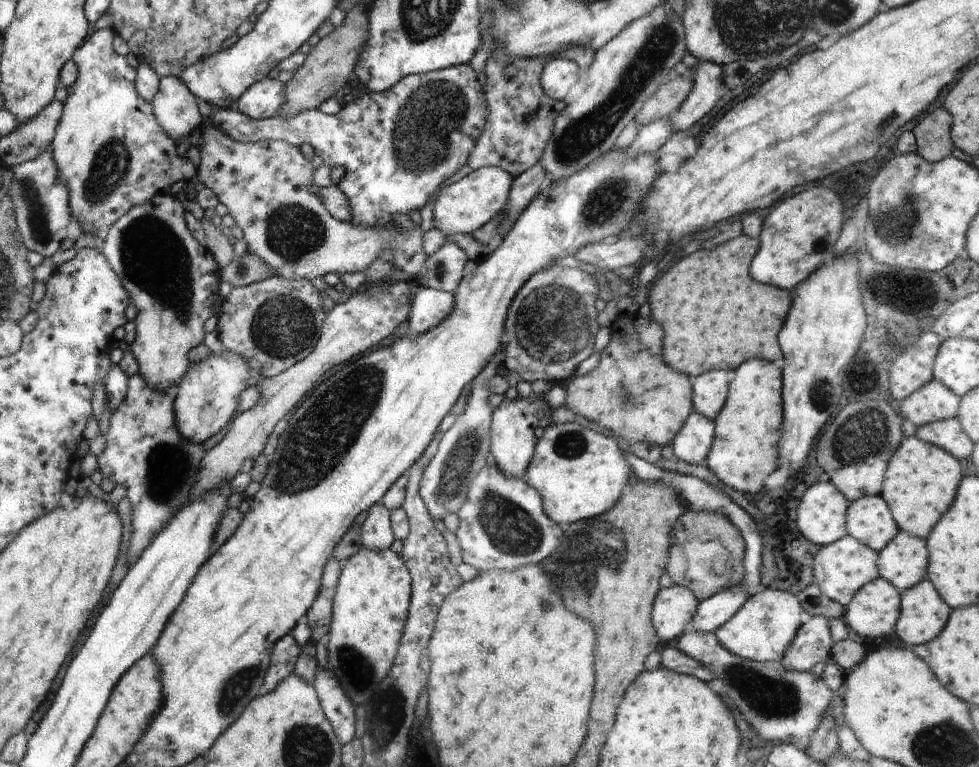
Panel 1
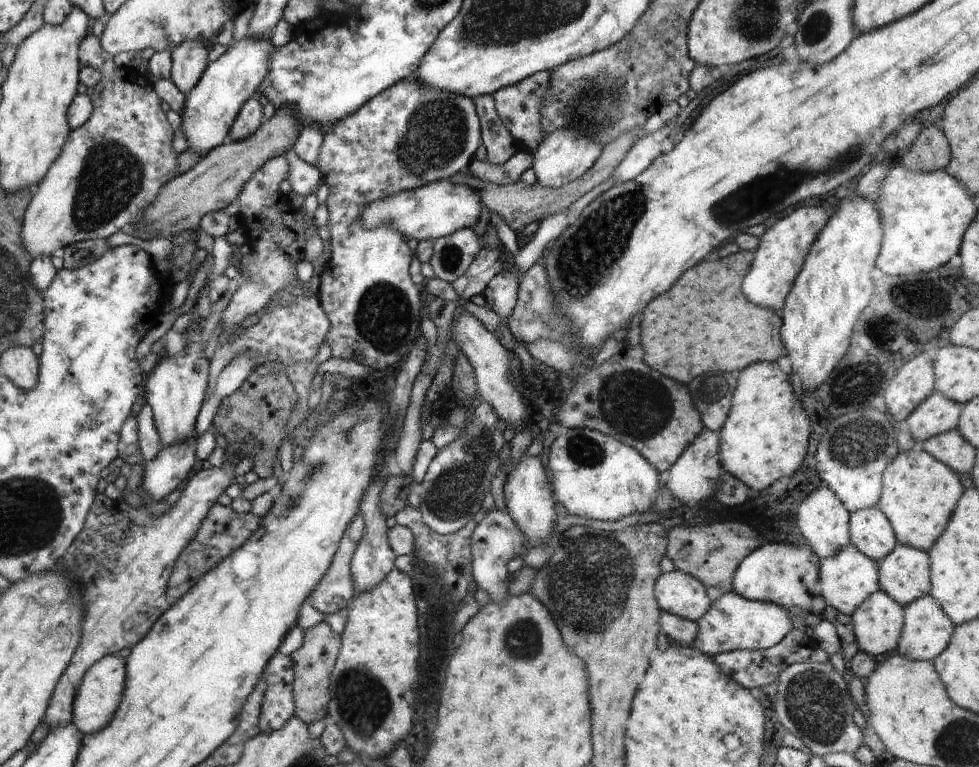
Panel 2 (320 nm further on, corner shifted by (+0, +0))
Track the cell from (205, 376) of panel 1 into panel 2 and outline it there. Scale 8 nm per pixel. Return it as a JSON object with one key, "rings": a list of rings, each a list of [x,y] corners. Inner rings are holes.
{"rings":[[[197,436],[162,447],[156,459],[143,465],[141,488],[150,498],[161,501],[175,488],[180,488],[190,477],[192,465],[197,460],[195,442]]]}

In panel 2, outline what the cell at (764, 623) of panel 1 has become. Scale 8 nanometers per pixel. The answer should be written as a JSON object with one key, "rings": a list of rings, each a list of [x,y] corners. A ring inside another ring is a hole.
{"rings":[[[730,591],[715,601],[711,601],[708,612],[705,612],[704,616],[697,620],[697,623],[698,632],[696,633],[693,646],[711,657],[720,653],[730,653],[736,649],[753,651],[770,648],[778,644],[794,628],[789,614],[781,606],[750,600],[736,594],[734,591]]]}

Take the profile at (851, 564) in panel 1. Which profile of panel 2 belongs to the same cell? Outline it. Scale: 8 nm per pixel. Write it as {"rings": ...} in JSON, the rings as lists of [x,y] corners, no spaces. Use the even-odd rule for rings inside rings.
{"rings":[[[852,544],[842,549],[836,556],[819,557],[818,566],[818,586],[821,596],[828,605],[842,614],[852,615],[868,596],[881,590],[879,587],[879,563],[868,558]]]}

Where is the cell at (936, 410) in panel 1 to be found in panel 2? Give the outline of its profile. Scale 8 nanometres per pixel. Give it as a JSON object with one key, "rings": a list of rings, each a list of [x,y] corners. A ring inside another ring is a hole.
{"rings":[[[933,391],[910,413],[902,427],[909,430],[920,448],[925,440],[956,429],[962,407],[962,403],[954,402]]]}

